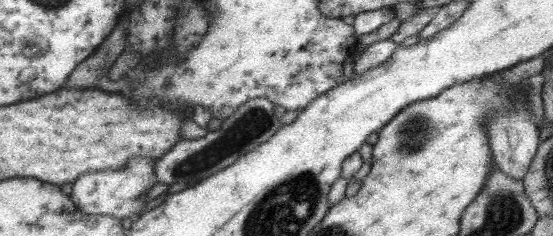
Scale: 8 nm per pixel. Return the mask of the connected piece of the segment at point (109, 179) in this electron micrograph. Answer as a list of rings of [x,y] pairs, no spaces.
[[[130,158],[124,163],[124,168],[116,172],[92,172],[82,174],[72,184],[69,200],[84,214],[108,214],[108,216],[122,220],[122,218],[135,219],[133,215],[140,214],[145,201],[140,201],[142,194],[156,183],[154,177],[154,162],[152,158]]]

